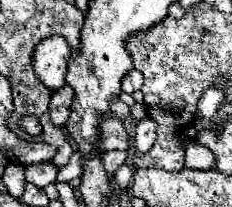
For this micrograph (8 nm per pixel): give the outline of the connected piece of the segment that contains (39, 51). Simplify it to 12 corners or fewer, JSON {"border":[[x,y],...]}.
{"border":[[63,36],[35,46],[33,70],[51,92],[65,86],[71,46]]}

